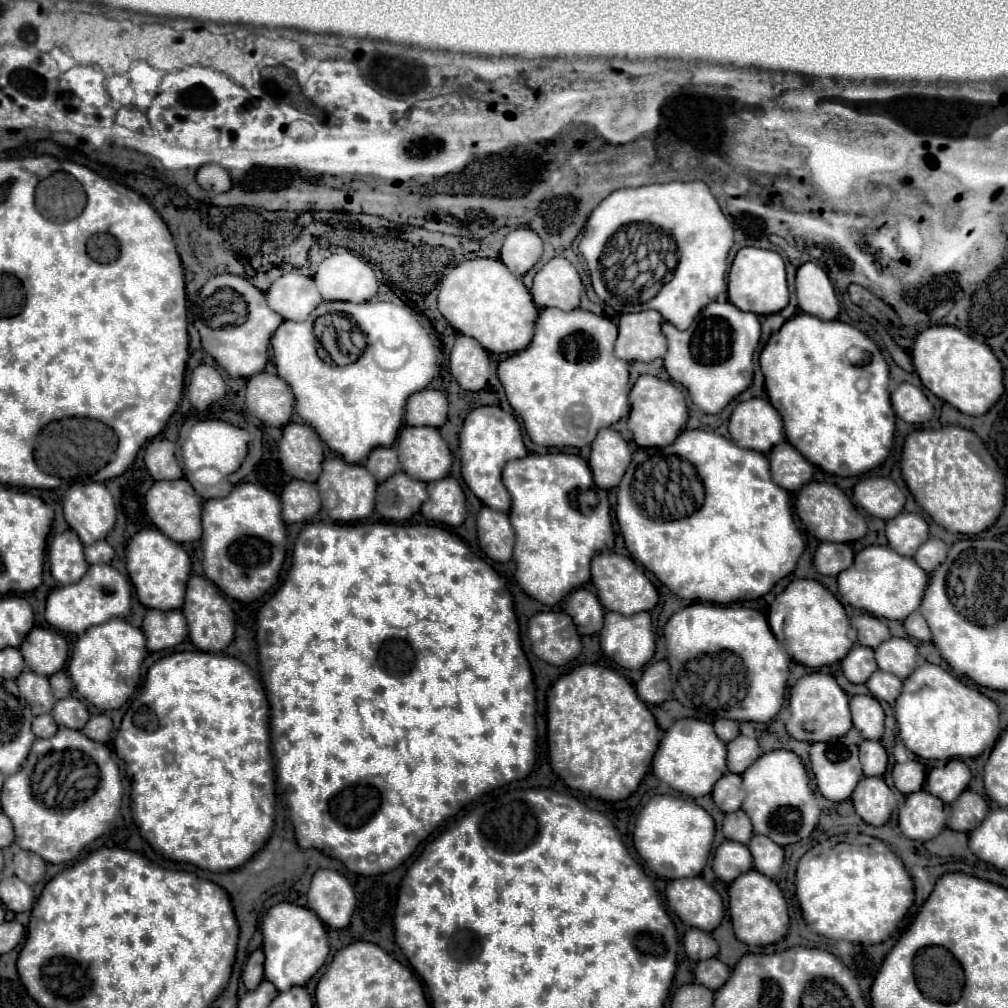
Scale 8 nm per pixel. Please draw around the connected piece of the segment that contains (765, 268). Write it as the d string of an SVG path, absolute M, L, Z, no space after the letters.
M757 247L739 249L729 271L729 301L741 311L751 311L757 315L779 313L783 307L787 307L789 289L785 281L785 263L781 255Z

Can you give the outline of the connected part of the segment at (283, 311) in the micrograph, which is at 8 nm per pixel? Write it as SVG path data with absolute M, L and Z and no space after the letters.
M299 273L279 277L267 291L269 307L289 321L305 321L321 301L313 279Z

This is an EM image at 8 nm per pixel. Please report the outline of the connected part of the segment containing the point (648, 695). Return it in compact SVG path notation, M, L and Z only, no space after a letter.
M657 661L645 667L641 679L637 681L637 695L649 703L659 705L671 697L671 679L669 679L669 663Z

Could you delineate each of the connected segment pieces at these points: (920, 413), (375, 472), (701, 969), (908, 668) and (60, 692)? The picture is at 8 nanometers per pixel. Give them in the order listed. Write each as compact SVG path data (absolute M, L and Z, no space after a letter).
M911 383L897 385L897 389L891 393L891 403L895 415L907 423L925 423L933 415L929 399L923 395L921 389Z
M377 447L367 461L367 471L371 471L371 475L381 483L385 479L389 479L399 467L397 461L397 451L393 447Z
M717 957L699 961L695 967L695 983L705 985L711 991L717 991L729 979L729 967Z
M891 637L875 649L875 661L881 671L905 679L917 667L917 649L907 639Z
M63 671L51 675L49 683L51 683L51 691L53 691L55 699L65 699L65 697L71 695L71 681Z

